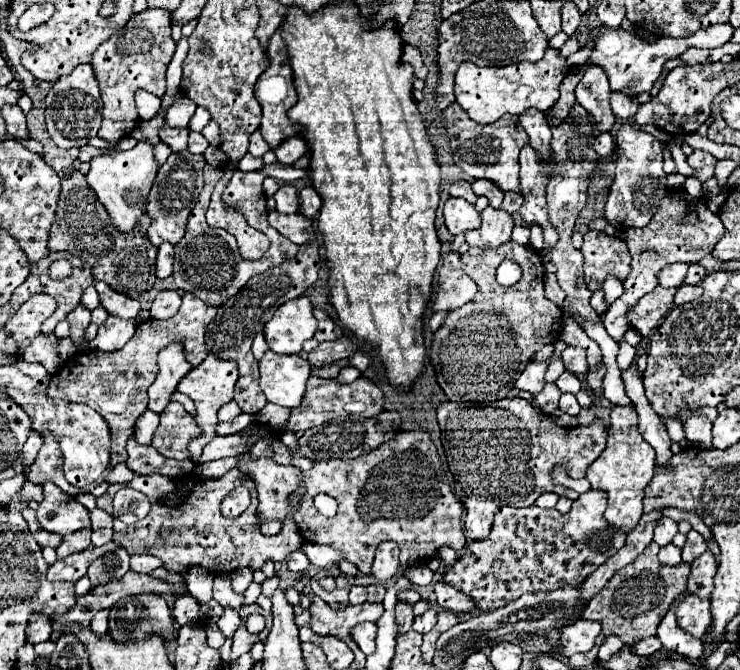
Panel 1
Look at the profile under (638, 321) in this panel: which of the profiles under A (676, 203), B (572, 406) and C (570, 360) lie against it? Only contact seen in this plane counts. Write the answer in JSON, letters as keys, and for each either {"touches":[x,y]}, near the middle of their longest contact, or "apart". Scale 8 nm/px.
{"A":{"touches":[635,304]},"B":"apart","C":"apart"}

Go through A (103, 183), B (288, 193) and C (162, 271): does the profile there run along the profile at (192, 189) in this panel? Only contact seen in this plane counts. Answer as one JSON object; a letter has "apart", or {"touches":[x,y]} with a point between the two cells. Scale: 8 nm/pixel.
{"A":{"touches":[151,188]},"B":"apart","C":{"touches":[165,241]}}

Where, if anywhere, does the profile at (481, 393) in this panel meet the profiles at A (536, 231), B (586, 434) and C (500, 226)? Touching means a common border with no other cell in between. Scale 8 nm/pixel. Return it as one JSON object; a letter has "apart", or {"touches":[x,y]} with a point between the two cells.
{"A":{"touches":[534,248]},"B":{"touches":[477,403]},"C":{"touches":[490,247]}}

